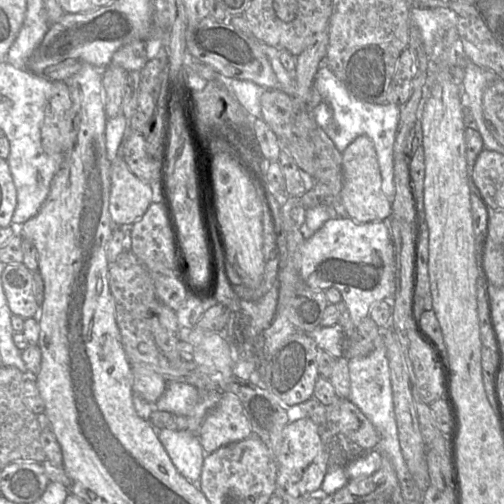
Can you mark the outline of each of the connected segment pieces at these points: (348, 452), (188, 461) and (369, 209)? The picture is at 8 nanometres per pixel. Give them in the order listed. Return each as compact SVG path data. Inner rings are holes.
M312 397L298 405L284 407L289 422L308 417L316 424L329 468L345 468L353 460L372 451L380 440L380 435L373 423L350 399L338 398L333 404L324 405Z
M169 429L157 430L158 438L178 472L199 488L205 452L198 435Z
M364 135L354 139L342 152L343 188L340 193L346 216L356 222L386 221L392 216L392 202L381 189L382 178L373 142Z

